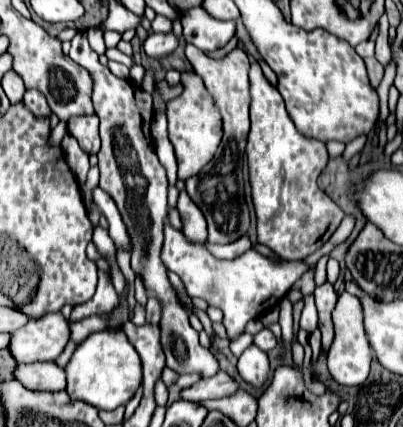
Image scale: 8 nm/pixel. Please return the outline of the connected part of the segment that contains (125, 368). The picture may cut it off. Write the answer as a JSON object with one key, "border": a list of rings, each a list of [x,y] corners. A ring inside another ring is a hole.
{"border":[[[106,329],[100,333],[92,333],[74,351],[70,363],[66,365],[66,373],[66,391],[70,393],[70,397],[78,397],[78,401],[88,401],[96,409],[106,411],[126,405],[142,385],[142,361],[122,329]]]}

